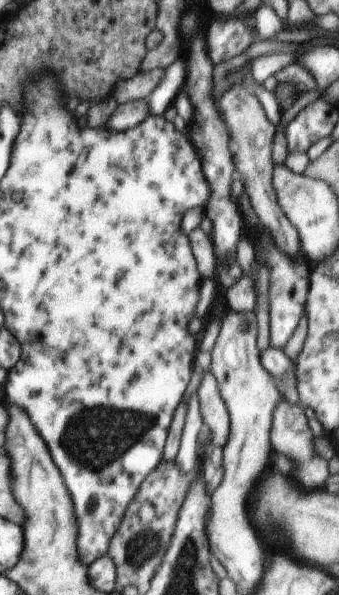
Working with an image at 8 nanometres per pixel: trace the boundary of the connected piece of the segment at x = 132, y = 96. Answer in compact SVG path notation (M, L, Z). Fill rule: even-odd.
M162 66L150 71L145 71L144 74L134 76L132 80L126 82L118 82L114 88L113 97L118 103L138 102L142 99L148 99L148 96L154 92L154 88L158 86L158 82L164 76Z

